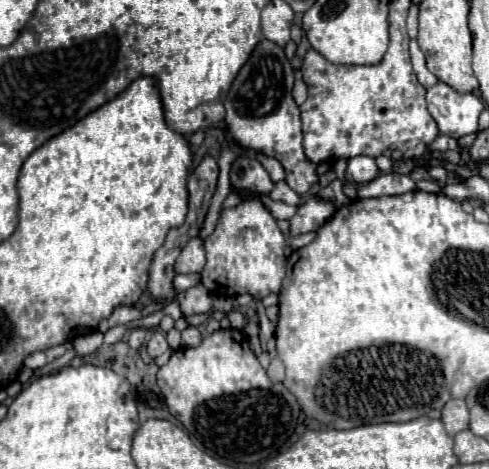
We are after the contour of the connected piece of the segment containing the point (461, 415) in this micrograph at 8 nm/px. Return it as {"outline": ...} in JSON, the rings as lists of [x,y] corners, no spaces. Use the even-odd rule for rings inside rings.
{"outline":[[[449,400],[443,406],[441,414],[443,414],[441,420],[443,420],[449,436],[455,436],[457,432],[469,428],[469,410],[467,410],[465,400]]]}

